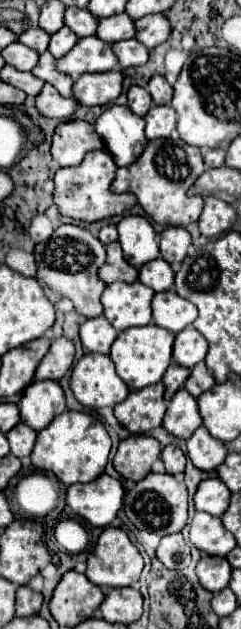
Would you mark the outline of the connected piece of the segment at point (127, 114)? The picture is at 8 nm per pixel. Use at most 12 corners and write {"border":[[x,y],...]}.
{"border":[[108,107],[96,133],[118,167],[134,163],[148,143],[144,119]]}

